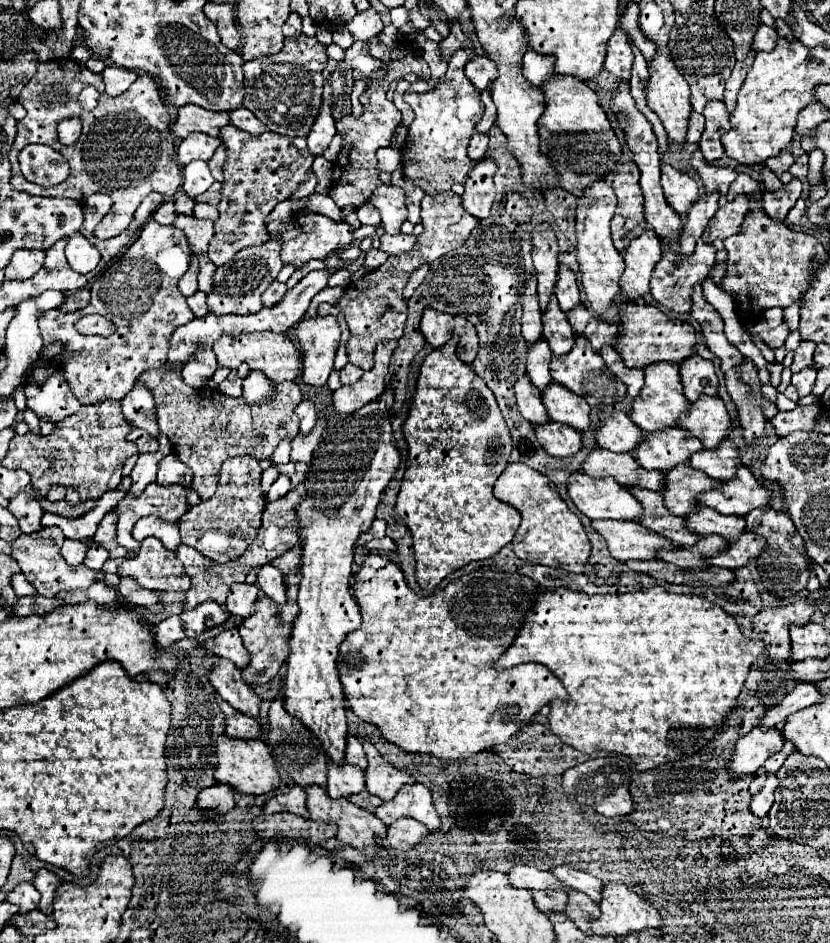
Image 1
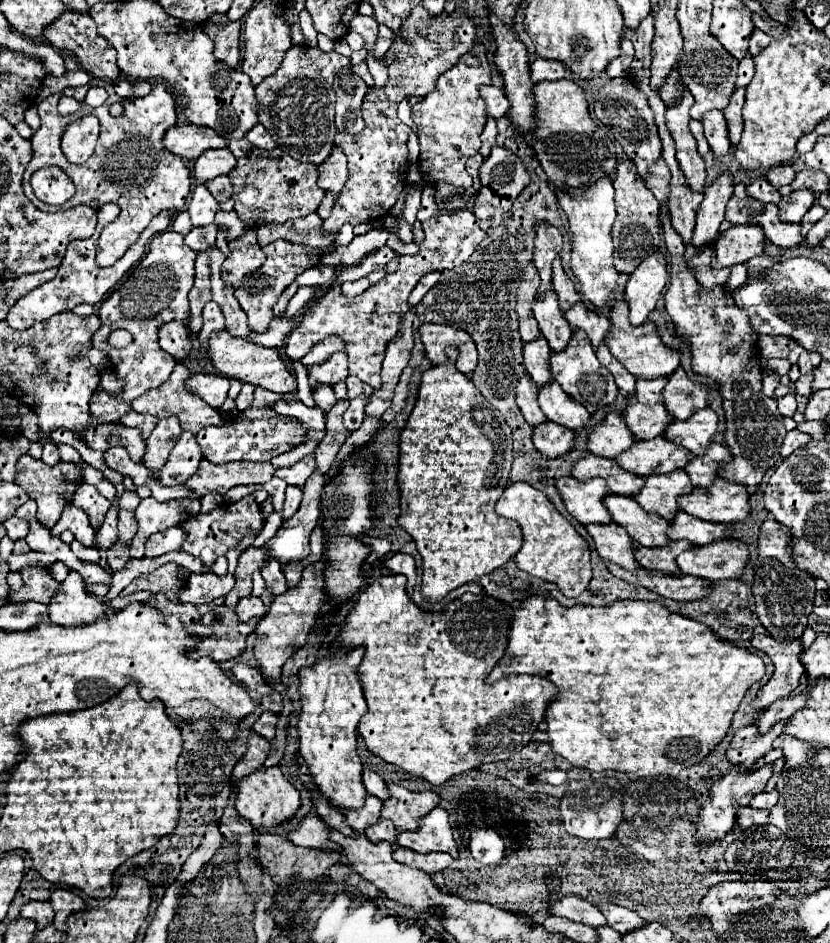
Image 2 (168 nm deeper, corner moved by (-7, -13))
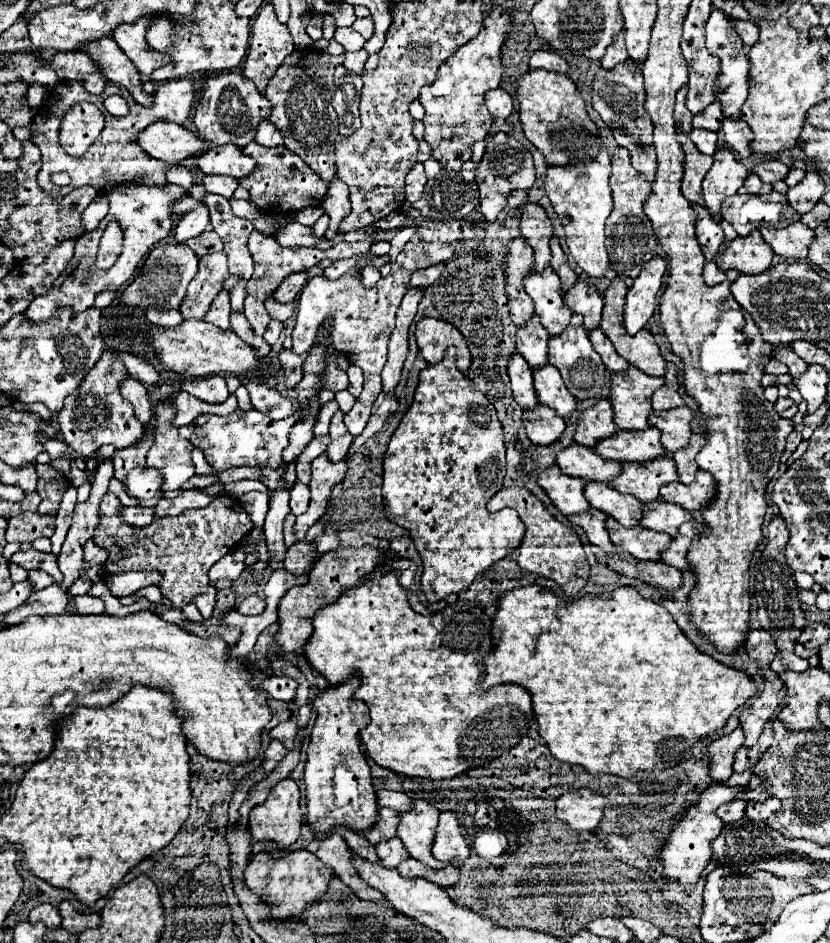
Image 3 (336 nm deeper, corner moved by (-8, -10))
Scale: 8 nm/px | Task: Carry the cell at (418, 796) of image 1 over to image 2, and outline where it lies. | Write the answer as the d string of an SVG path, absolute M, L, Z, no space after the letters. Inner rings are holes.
M434 807L428 815L418 819L416 831L398 831L398 845L414 849L418 853L444 851L452 857L458 857L458 849L452 837L448 817L444 817L442 807Z

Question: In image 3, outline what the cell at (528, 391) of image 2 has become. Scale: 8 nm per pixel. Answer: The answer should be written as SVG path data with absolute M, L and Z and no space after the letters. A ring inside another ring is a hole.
M513 352L509 356L507 374L511 380L511 392L513 392L515 402L521 408L535 408L539 404L539 400L535 398L535 390L531 384L531 368L519 352Z

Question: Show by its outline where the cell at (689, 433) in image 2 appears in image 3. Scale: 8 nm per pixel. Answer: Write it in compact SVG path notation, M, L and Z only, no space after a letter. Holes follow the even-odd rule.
M677 406L665 412L651 412L649 424L661 430L661 444L667 454L673 454L675 450L687 446L687 440L691 438L689 422L693 418L693 412L687 406Z

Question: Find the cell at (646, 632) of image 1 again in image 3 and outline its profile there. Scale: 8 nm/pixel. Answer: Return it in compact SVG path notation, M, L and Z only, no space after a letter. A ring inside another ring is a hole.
M521 586L513 592L505 592L499 598L497 614L493 618L491 636L493 650L483 656L483 664L485 664L485 670L487 670L485 680L483 680L483 688L487 690L487 688L499 686L499 684L517 684L517 686L525 688L531 694L531 700L533 700L533 712L535 712L535 720L539 724L539 736L547 742L551 754L561 762L579 764L591 774L615 774L615 776L631 778L639 770L645 770L645 772L665 770L665 768L669 768L665 764L665 760L667 762L671 760L671 764L673 764L673 760L679 758L681 754L685 754L689 748L693 748L693 744L697 740L703 740L705 736L719 732L725 726L731 712L735 708L743 706L757 692L755 682L749 680L749 676L745 672L735 670L735 668L727 668L727 666L715 662L713 658L701 654L685 638L685 634L675 624L673 616L663 606L655 604L653 600L643 598L631 586L621 586L621 588L613 590L613 594L609 598L587 594L579 600L573 600L573 602L565 602L559 596L555 596L551 590L541 588L541 586Z

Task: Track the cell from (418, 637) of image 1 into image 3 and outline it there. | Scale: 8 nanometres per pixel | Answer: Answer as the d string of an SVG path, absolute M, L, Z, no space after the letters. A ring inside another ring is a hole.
M387 572L383 574L379 580L367 580L361 586L355 588L347 588L343 590L343 594L327 604L327 608L323 608L323 612L319 612L319 616L315 616L313 620L315 632L311 634L311 638L307 640L307 644L303 646L305 656L309 660L309 664L327 678L329 686L339 686L345 680L351 678L351 674L359 674L359 688L355 690L353 698L355 700L363 700L369 710L371 710L371 724L359 732L359 738L365 746L365 752L369 754L369 758L379 764L381 768L387 768L399 776L411 776L411 778L429 778L429 780L441 780L441 778L455 778L457 774L463 774L469 768L477 768L483 766L491 760L495 760L499 754L503 754L507 748L513 748L521 738L527 736L531 724L533 724L533 706L531 706L531 698L525 692L525 688L513 686L513 684L501 684L501 686L493 686L489 690L481 688L481 678L483 678L483 664L481 658L491 652L491 618L483 612L483 608L467 604L467 602L457 602L447 606L443 612L433 614L433 616L421 616L417 612L411 610L409 600L407 600L407 592L405 588L399 584L399 572Z

